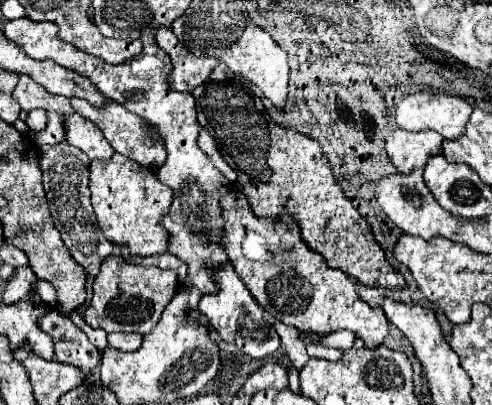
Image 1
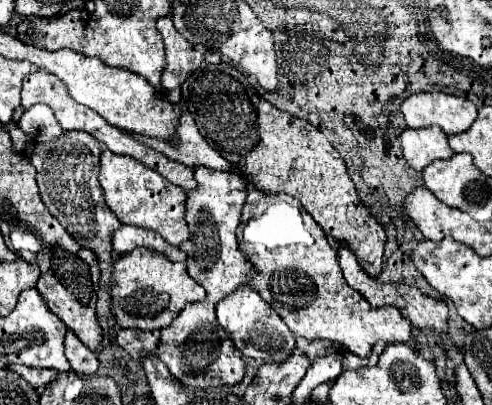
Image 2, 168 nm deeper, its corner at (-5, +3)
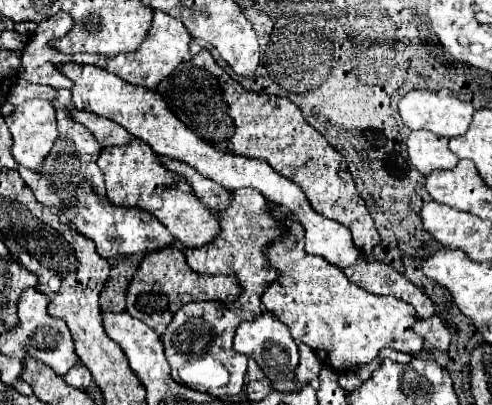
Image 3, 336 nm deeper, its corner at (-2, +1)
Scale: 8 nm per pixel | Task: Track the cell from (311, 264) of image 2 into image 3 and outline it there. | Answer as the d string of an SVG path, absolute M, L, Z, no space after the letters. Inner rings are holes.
M294 228L288 230L282 238L274 240L270 246L266 246L264 256L278 272L278 278L262 294L262 306L288 326L296 342L308 344L324 366L330 366L336 372L346 372L358 364L372 362L378 356L380 348L394 348L408 354L416 354L422 350L424 340L412 332L412 324L416 322L412 306L394 296L370 294L350 282L336 266L330 266L330 262L326 262L322 256L306 254L304 238L300 238Z

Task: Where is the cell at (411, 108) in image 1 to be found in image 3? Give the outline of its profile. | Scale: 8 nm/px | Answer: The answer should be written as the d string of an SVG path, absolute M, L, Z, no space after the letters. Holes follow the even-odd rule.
M412 90L400 100L402 122L410 130L430 130L438 136L460 136L472 122L474 108L456 98L438 98L430 90Z

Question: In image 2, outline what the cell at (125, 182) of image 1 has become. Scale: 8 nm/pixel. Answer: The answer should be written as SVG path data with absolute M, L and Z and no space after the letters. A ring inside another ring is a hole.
M109 150L101 152L99 182L105 190L107 206L117 214L123 224L141 226L159 232L169 244L179 246L189 238L189 226L185 222L187 194L181 186L171 184L159 172L133 160L131 156L117 156Z

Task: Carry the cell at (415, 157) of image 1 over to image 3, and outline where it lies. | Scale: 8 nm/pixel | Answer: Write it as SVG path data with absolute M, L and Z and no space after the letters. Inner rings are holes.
M428 130L410 132L406 146L408 146L410 162L424 176L428 176L432 170L454 168L458 162L458 158L448 148L448 140L436 136Z

